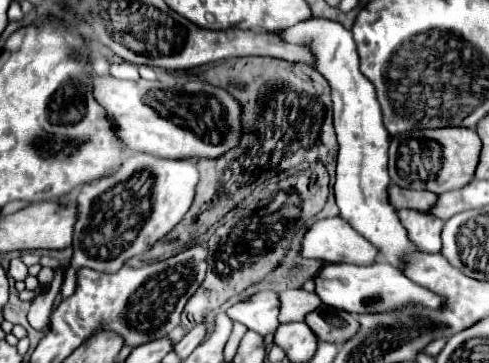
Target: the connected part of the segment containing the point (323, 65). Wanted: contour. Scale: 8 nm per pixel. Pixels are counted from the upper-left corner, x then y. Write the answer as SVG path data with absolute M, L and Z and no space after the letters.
M310 17L296 23L294 27L284 29L280 37L290 45L306 47L314 57L312 67L330 85L330 97L334 103L334 131L340 143L334 183L340 217L348 221L374 247L378 247L390 265L400 267L402 257L410 251L416 251L416 247L410 243L410 239L406 239L406 229L386 199L390 185L386 169L390 139L382 125L382 113L374 85L362 75L358 67L358 53L352 33L342 27L342 23L324 17Z

